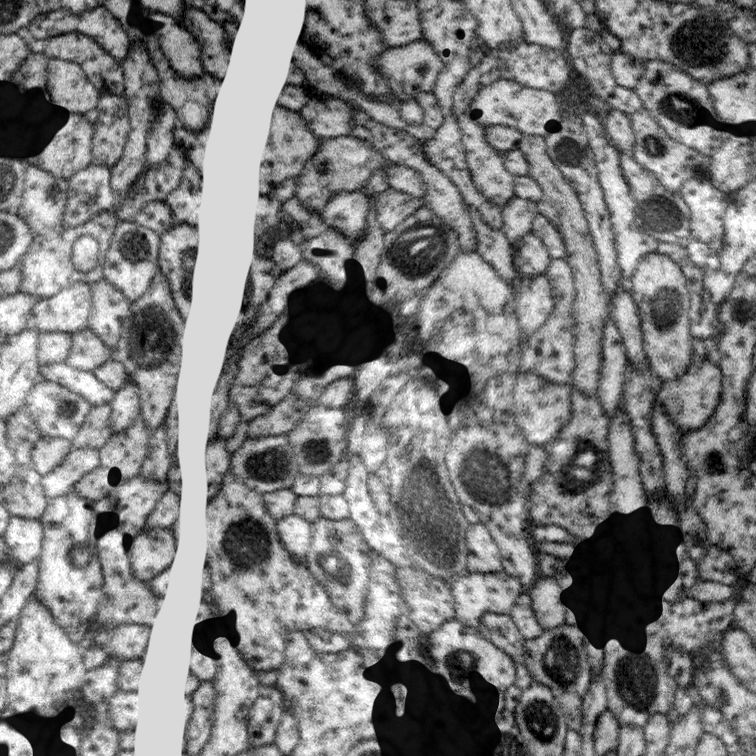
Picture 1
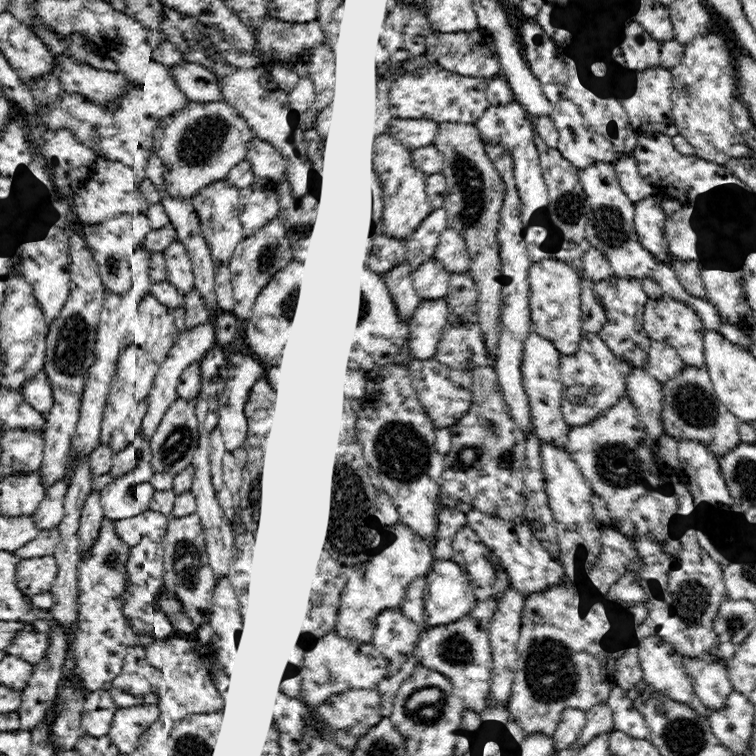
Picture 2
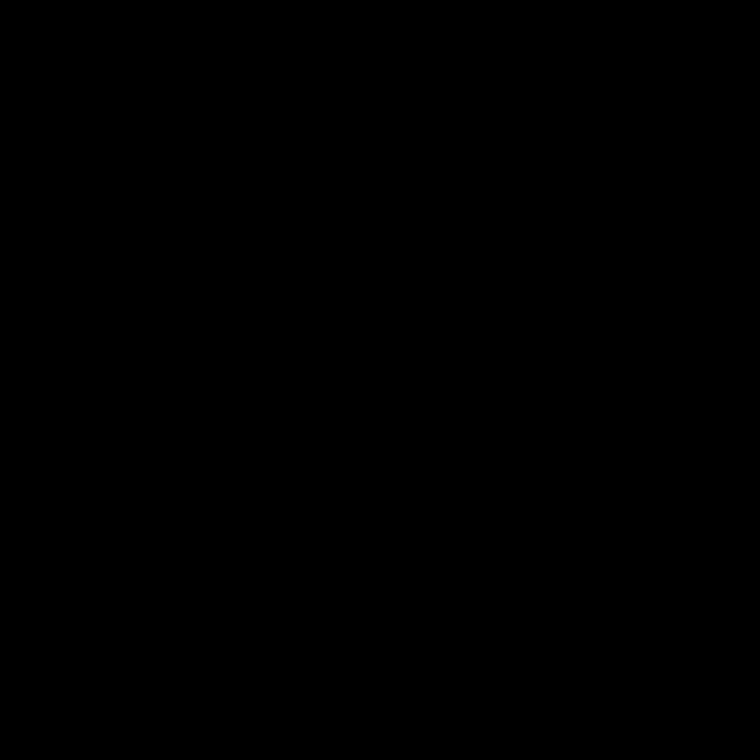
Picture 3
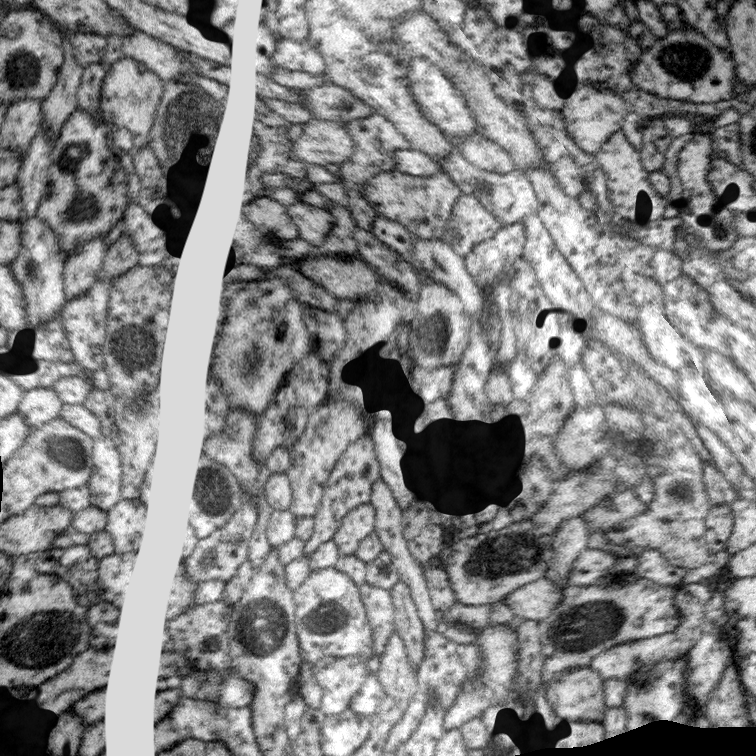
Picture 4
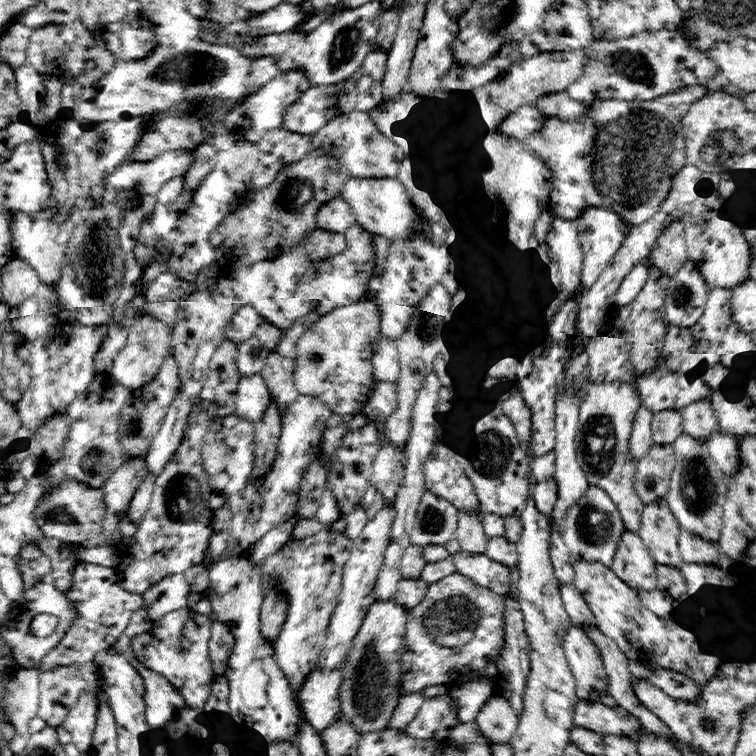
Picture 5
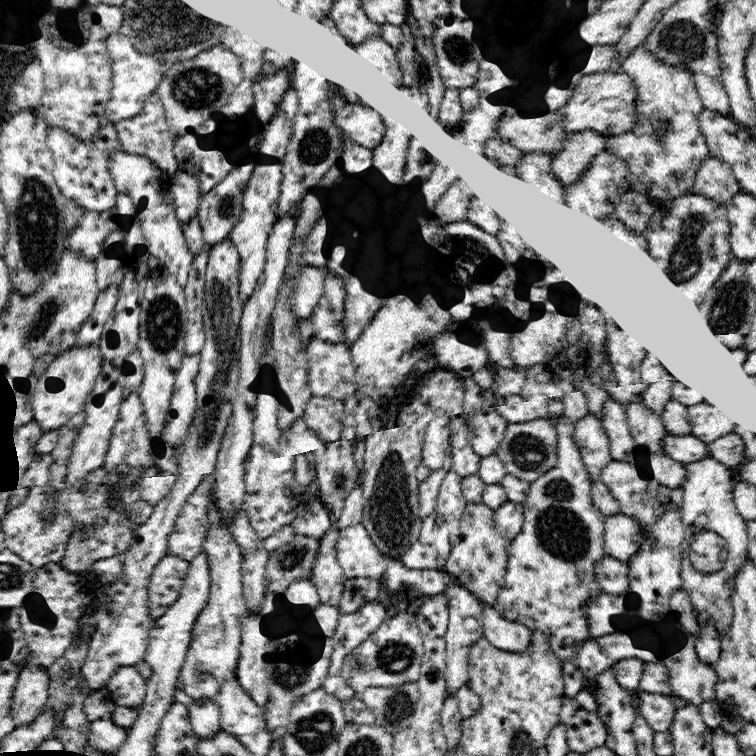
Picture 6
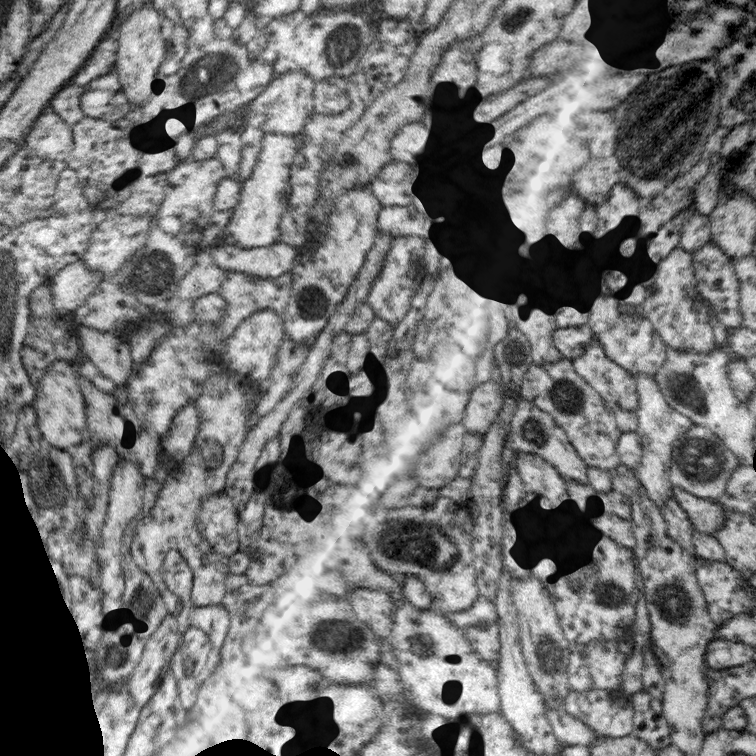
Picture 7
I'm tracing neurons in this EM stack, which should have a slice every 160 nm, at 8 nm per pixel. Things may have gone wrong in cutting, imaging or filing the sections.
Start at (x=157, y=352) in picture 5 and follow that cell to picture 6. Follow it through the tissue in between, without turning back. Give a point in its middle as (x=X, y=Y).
(x=221, y=310)

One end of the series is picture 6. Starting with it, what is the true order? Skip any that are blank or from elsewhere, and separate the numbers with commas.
6, 1, 2, 5, 7, 4

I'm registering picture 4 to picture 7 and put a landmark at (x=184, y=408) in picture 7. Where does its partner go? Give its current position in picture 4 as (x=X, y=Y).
(x=727, y=349)

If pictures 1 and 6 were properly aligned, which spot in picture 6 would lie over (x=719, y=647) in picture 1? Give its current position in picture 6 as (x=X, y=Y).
(x=106, y=629)

